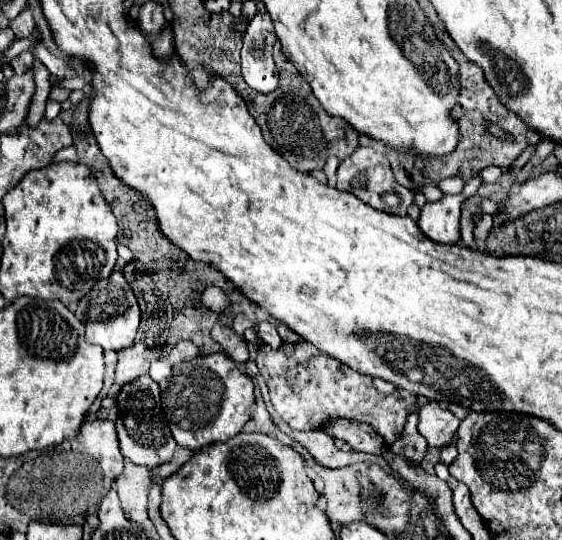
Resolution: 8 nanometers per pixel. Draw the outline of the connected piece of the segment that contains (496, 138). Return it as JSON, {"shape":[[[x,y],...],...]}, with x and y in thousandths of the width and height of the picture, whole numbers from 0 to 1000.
{"shape":[[[778,39],[774,46],[778,69],[806,91],[806,109],[817,117],[817,146],[820,146],[820,176],[813,187],[813,198],[806,198],[806,217],[813,220],[813,231],[820,235],[820,265],[813,269],[813,280],[802,287],[792,287],[785,294],[767,294],[756,298],[756,328],[763,335],[781,335],[795,328],[824,328],[827,335],[845,328],[856,313],[867,306],[884,306],[891,313],[902,313],[934,276],[938,276],[938,235],[927,220],[920,220],[913,209],[906,209],[899,198],[891,198],[891,187],[877,172],[877,165],[863,154],[859,131],[842,117],[824,106],[824,98],[810,87],[802,69],[792,57],[792,46]]]}

